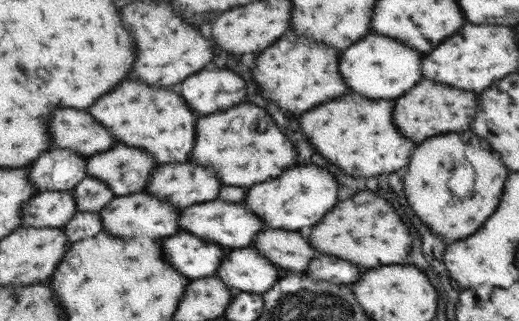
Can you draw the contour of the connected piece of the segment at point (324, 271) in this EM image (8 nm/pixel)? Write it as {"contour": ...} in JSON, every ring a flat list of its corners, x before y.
{"contour":[[323,254,318,255,311,261,309,268,303,272,303,275,309,276,313,280,351,284,353,281,357,281,357,277,361,277,361,273,364,273,364,271,367,271,367,269,354,265,345,259]]}

